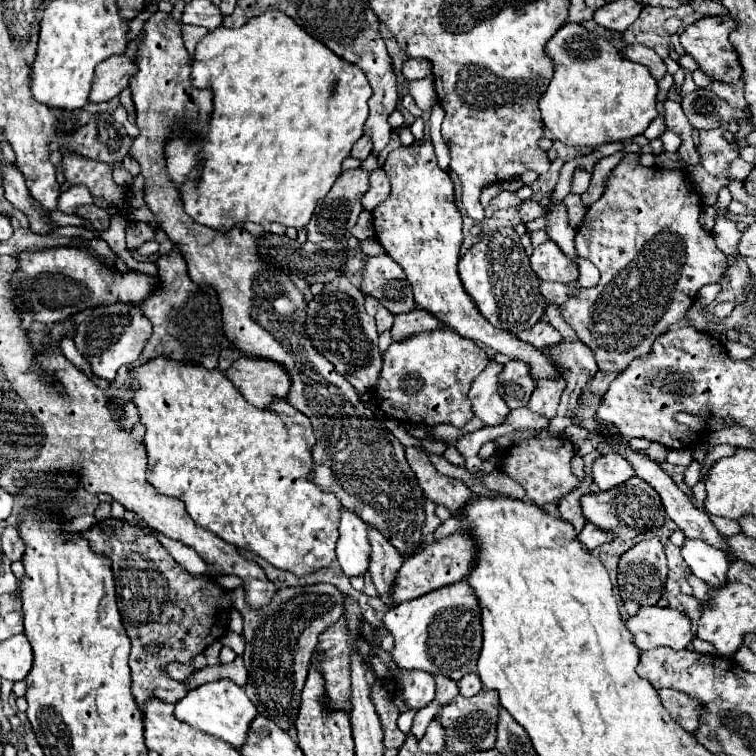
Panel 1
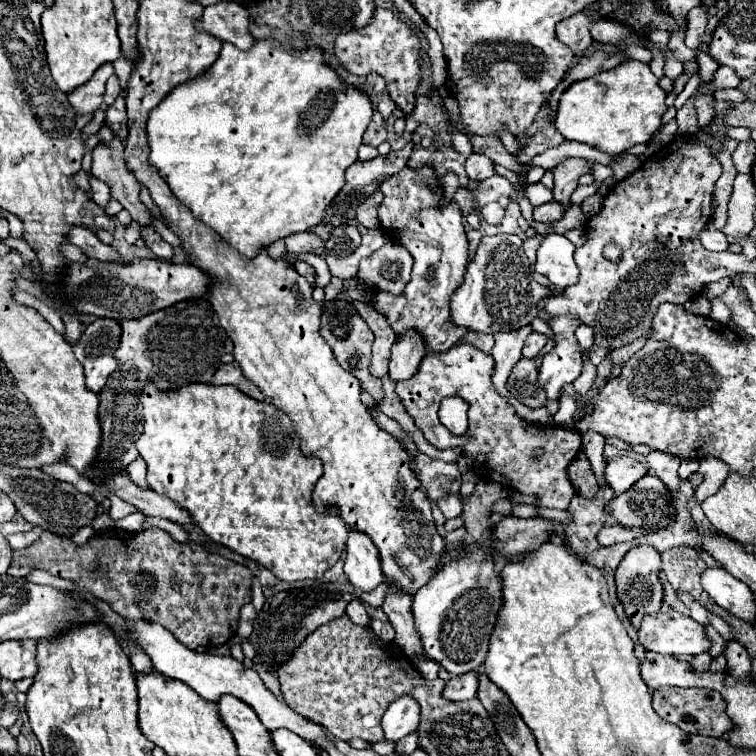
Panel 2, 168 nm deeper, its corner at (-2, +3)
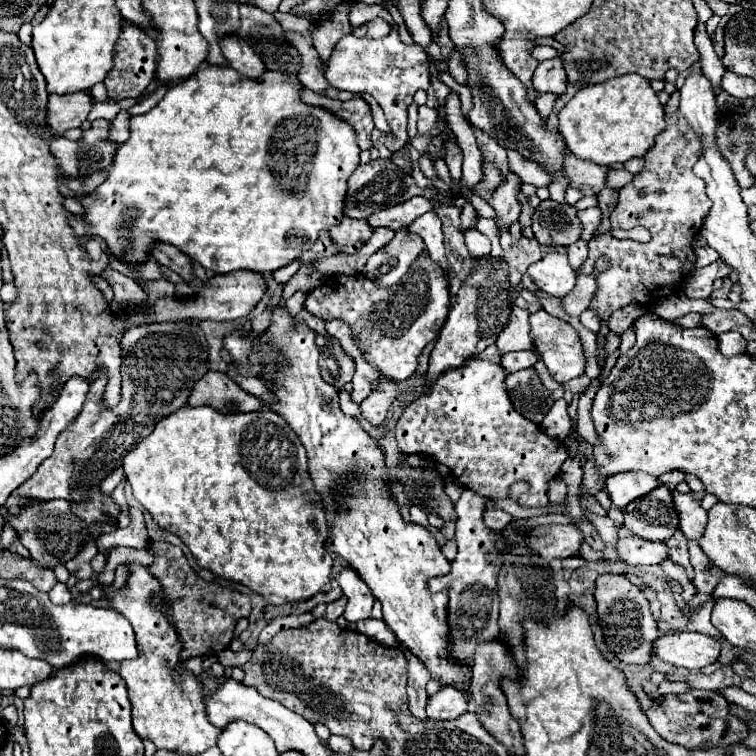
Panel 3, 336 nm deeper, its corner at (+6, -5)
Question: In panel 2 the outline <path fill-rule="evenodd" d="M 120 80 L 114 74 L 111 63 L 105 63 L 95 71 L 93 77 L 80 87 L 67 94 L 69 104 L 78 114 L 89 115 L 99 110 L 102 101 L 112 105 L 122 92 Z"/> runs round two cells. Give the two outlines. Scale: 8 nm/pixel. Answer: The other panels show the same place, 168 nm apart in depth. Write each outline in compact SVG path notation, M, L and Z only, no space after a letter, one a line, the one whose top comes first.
M105 63L99 67L99 70L95 71L87 83L75 87L73 91L67 94L71 107L81 115L93 114L99 110L106 91L106 81L111 75L114 75L114 68L111 63Z
M111 75L109 77L109 80L106 81L106 91L104 93L104 97L102 97L102 100L107 105L112 105L119 96L119 94L122 92L120 88L120 80L117 78L117 75Z

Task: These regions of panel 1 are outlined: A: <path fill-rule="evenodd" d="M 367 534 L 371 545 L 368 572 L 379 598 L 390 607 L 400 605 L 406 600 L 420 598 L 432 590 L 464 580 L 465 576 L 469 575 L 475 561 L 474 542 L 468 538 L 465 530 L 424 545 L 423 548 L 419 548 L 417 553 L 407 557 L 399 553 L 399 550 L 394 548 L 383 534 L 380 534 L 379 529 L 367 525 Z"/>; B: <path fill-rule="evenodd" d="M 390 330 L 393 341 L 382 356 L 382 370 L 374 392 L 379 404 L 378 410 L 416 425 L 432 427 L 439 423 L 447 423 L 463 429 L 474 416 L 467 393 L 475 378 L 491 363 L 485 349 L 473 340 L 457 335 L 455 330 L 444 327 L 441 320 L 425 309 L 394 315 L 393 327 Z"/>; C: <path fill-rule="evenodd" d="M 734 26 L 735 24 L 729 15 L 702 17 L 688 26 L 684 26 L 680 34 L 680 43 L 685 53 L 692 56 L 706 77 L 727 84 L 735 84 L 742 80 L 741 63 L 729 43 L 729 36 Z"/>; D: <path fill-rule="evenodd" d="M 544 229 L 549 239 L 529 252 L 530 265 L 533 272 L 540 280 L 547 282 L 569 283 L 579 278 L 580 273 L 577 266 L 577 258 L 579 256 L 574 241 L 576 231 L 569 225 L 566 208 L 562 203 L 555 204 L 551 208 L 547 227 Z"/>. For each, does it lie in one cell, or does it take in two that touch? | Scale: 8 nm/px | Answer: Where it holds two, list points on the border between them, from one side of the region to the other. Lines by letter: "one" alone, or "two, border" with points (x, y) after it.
A: two, border (405, 557), (398, 567), (389, 591), (389, 598), (392, 604)
B: two, border (443, 327), (415, 333), (412, 336), (393, 341)
C: one
D: two, border (548, 240), (552, 241), (576, 265)

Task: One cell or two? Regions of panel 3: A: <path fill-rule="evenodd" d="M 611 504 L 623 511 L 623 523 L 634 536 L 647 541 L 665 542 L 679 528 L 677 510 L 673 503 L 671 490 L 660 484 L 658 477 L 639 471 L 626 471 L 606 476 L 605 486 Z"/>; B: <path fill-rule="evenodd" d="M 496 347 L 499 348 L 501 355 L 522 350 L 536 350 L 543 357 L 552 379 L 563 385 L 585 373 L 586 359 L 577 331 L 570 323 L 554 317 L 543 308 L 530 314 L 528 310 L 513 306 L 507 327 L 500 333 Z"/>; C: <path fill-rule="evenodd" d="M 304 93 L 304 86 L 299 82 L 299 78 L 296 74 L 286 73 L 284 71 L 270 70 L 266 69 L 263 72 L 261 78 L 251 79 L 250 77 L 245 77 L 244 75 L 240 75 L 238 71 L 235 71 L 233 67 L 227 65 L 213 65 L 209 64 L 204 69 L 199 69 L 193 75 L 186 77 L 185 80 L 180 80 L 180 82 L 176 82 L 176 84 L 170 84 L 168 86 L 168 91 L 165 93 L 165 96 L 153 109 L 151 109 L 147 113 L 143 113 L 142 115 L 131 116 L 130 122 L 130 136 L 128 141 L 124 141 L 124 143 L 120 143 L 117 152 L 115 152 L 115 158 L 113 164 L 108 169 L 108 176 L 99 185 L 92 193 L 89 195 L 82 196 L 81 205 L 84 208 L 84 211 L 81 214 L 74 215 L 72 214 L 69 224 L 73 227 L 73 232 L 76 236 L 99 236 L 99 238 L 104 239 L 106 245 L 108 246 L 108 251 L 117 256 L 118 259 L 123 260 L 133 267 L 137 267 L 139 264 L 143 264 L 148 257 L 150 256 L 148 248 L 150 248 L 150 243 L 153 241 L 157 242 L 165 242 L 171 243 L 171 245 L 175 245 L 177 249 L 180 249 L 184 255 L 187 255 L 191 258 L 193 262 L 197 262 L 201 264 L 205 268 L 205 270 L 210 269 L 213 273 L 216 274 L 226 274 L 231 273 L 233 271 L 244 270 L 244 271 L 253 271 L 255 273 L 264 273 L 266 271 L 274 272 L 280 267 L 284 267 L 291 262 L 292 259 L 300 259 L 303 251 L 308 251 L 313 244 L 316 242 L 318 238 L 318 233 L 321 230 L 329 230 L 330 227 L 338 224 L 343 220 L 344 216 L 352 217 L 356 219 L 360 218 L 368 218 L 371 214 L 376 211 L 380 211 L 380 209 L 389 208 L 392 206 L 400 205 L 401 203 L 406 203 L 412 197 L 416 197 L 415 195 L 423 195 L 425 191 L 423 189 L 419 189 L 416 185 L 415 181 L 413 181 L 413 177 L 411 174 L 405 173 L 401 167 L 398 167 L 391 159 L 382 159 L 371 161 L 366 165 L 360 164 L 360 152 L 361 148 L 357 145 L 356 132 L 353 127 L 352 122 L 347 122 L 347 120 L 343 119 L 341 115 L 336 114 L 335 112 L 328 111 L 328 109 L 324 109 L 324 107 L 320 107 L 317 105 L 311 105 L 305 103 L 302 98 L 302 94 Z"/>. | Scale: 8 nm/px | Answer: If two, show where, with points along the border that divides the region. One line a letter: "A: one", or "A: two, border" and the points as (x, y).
A: two, border (660, 484), (655, 485), (641, 496), (631, 500), (622, 510)
B: two, border (529, 313), (528, 322), (534, 349)
C: two, border (360, 164), (346, 180), (342, 208), (344, 215)

